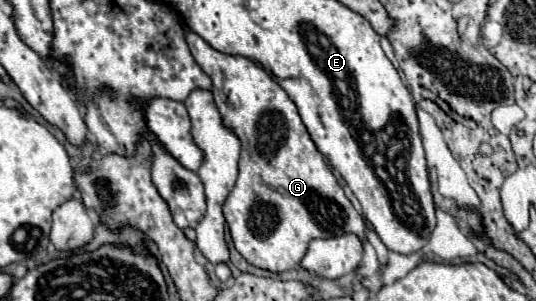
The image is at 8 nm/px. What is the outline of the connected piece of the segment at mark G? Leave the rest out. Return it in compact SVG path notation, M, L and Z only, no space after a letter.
M187 29L185 33L187 45L197 61L197 65L211 77L213 81L213 99L221 113L223 125L229 127L237 139L241 141L241 157L239 157L239 177L223 203L223 217L227 221L231 241L235 249L253 265L283 273L301 263L307 253L307 245L311 239L335 237L343 233L355 233L359 239L365 235L365 223L361 213L351 205L345 197L343 187L337 183L335 173L325 163L323 155L313 145L295 103L287 97L287 93L273 81L273 77L259 67L255 61L241 55L225 55L205 43L197 33Z

